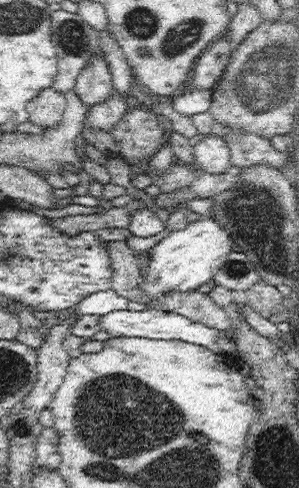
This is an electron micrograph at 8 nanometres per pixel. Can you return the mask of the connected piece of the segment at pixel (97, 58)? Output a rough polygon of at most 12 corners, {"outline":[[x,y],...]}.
{"outline":[[93,54],[76,80],[85,106],[103,104],[114,84],[104,54]]}

